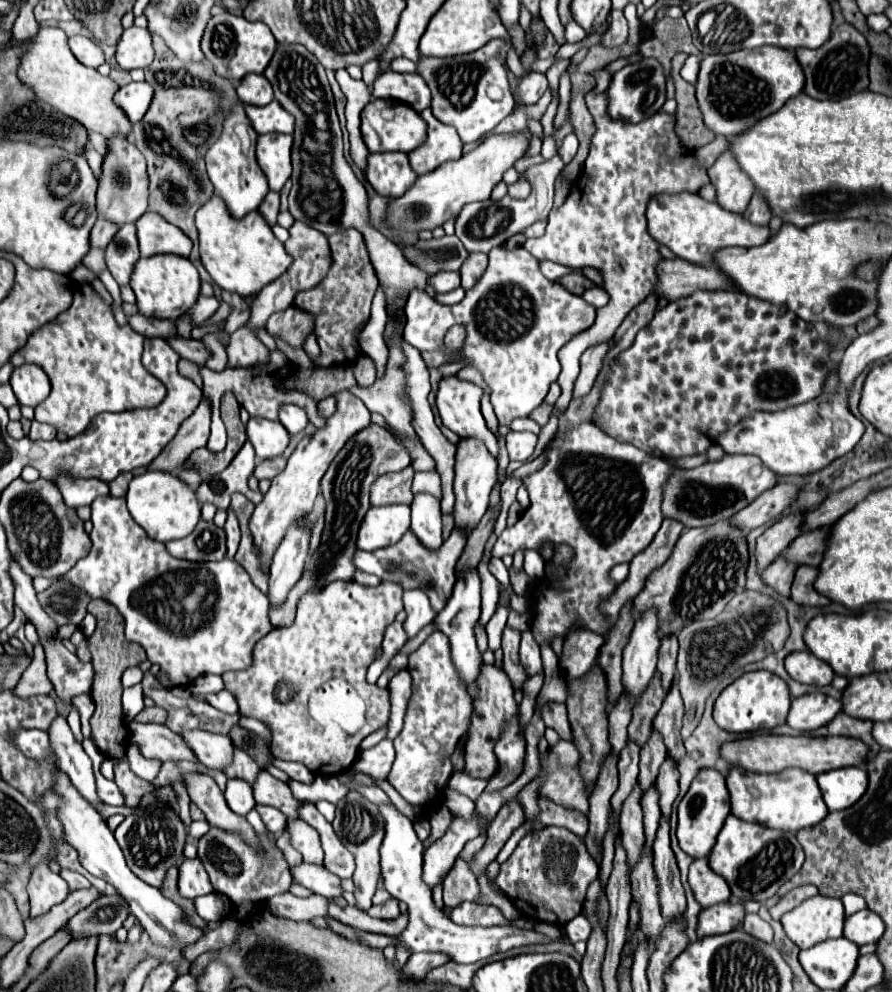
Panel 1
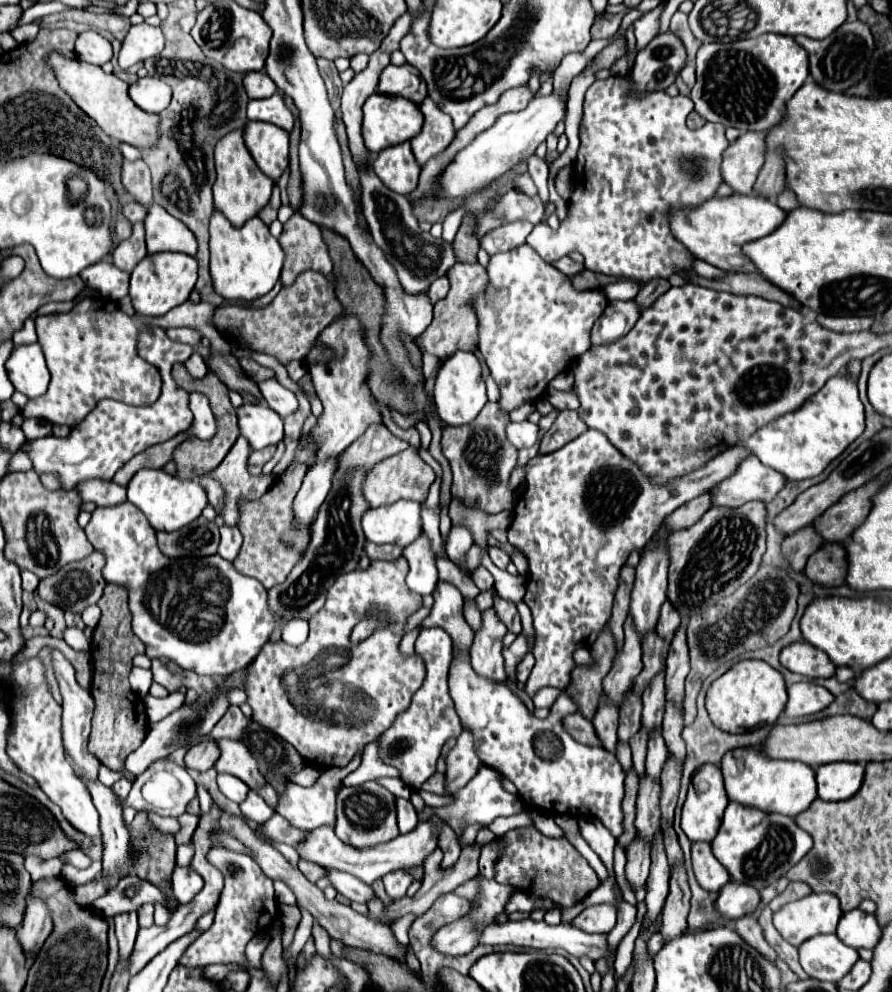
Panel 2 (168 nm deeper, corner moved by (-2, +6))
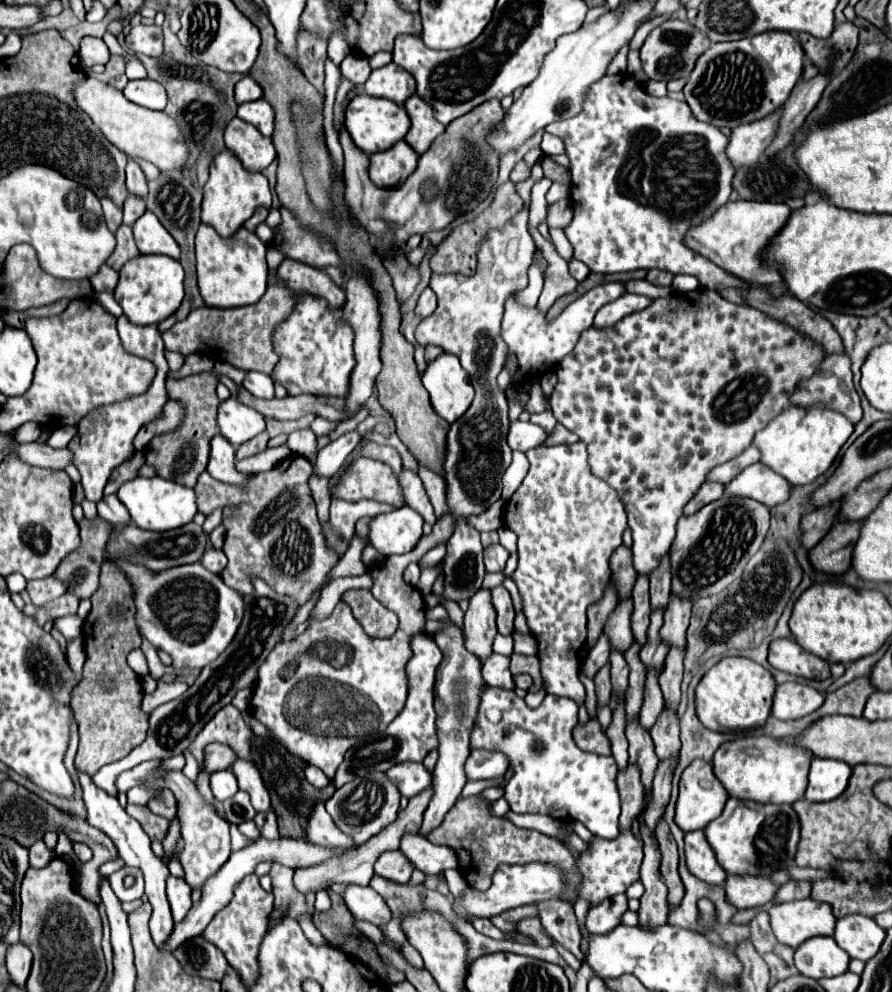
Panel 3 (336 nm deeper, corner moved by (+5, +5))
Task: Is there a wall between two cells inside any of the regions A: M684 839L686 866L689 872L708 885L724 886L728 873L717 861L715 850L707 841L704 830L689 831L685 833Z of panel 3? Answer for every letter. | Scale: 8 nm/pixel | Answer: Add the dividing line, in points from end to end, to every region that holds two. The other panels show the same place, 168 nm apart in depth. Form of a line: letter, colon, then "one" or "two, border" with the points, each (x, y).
A: one

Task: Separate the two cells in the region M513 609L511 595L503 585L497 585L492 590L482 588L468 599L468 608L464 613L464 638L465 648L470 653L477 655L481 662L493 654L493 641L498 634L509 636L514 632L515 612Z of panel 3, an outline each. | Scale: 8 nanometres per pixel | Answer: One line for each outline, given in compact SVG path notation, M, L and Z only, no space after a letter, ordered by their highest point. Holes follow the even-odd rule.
M497 585L491 590L492 603L496 610L496 626L498 634L509 636L514 632L515 609L511 595L503 585Z
M479 589L468 599L468 608L464 616L465 648L477 655L481 662L485 662L485 659L493 654L493 641L498 635L491 590Z

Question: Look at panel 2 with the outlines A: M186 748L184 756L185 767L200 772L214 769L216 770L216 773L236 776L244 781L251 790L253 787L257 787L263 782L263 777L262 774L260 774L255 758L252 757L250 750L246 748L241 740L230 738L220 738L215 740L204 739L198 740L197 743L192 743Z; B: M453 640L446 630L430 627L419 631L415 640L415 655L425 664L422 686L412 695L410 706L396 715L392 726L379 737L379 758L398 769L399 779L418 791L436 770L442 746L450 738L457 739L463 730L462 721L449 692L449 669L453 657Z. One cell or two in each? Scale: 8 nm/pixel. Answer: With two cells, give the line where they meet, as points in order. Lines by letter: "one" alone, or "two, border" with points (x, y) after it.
A: two, border (214, 740), (219, 750), (219, 755), (215, 759), (213, 768)
B: one

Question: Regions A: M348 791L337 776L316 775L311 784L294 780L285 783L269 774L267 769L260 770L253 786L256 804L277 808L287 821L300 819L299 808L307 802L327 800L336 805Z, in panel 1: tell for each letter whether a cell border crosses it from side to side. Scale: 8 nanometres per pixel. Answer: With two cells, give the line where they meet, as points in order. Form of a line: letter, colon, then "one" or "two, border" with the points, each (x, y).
A: two, border (288, 783), (290, 791), (296, 797), (305, 798), (308, 801)

